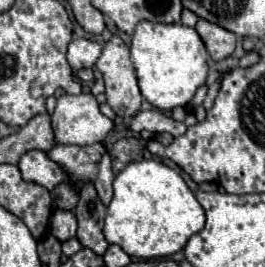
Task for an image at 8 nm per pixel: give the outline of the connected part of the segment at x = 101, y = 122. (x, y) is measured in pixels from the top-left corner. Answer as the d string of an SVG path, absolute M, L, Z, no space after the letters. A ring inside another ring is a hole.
M64 94L52 114L52 128L56 144L88 146L102 142L114 122L100 112L92 94Z

